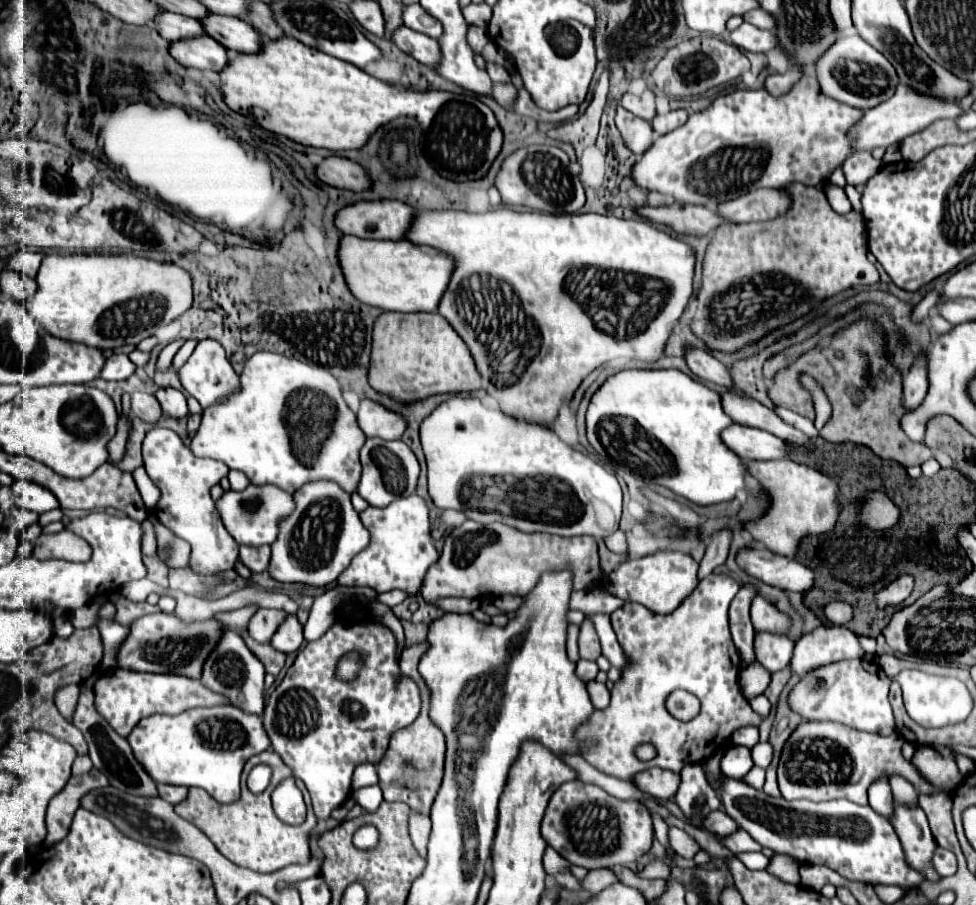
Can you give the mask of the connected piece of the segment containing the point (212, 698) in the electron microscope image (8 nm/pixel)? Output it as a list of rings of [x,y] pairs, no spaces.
[[[114,667],[112,671],[106,671],[94,685],[96,693],[96,709],[98,713],[122,735],[128,737],[128,733],[134,729],[134,725],[152,715],[152,713],[168,713],[176,715],[192,707],[212,707],[212,705],[230,705],[224,695],[216,695],[214,691],[208,691],[200,679],[184,679],[182,675],[162,675],[162,673],[136,673],[130,669]]]

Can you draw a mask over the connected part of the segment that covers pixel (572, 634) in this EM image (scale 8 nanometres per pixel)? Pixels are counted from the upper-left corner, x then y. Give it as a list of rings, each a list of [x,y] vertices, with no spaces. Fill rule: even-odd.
[[[578,625],[568,627],[568,657],[576,663],[578,657]]]

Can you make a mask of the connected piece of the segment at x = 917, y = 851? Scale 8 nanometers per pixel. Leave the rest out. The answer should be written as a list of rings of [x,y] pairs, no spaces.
[[[896,805],[892,825],[902,841],[906,863],[914,871],[922,873],[926,881],[940,881],[942,877],[936,873],[936,869],[932,865],[932,855],[938,845],[932,837],[924,811]]]

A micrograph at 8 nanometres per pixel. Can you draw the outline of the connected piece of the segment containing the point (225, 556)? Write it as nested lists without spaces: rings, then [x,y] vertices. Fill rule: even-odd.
[[[154,427],[148,431],[142,445],[142,455],[150,479],[160,489],[154,515],[176,537],[190,543],[192,551],[188,567],[198,575],[220,575],[228,569],[234,569],[234,563],[238,561],[238,543],[220,523],[220,515],[216,513],[214,501],[210,497],[210,487],[220,483],[220,479],[226,477],[230,469],[220,461],[194,457],[182,439],[164,427]]]

